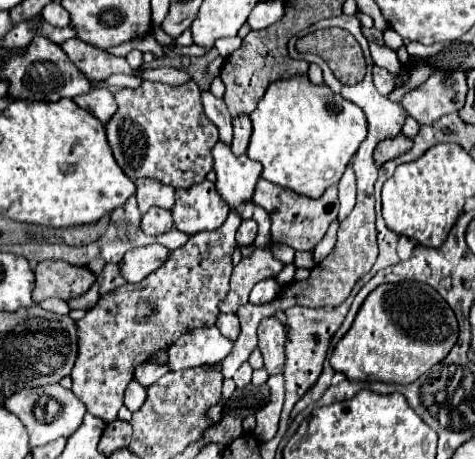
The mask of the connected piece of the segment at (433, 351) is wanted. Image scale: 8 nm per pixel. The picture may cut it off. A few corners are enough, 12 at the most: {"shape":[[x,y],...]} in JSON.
{"shape":[[383,283],[335,345],[349,381],[413,383],[457,343],[429,285]]}

